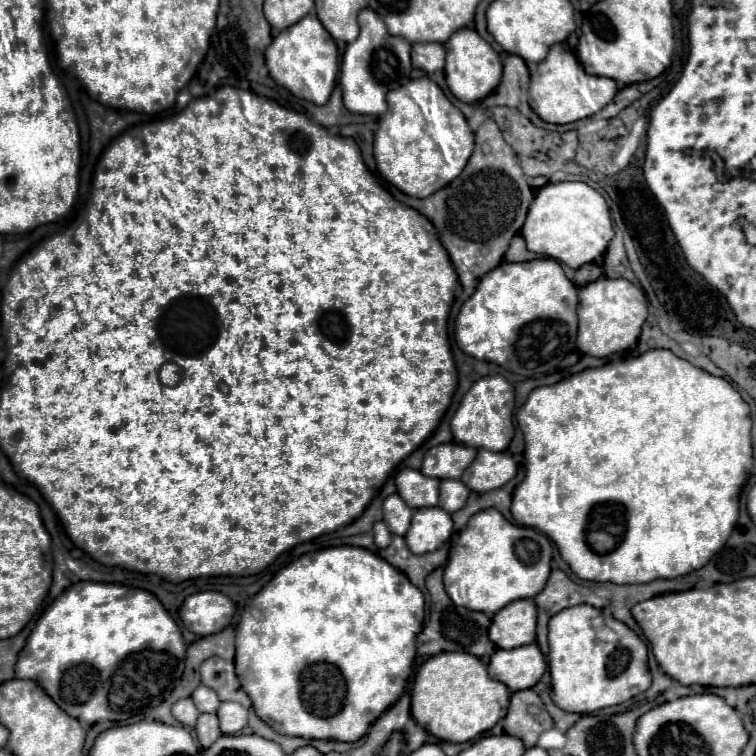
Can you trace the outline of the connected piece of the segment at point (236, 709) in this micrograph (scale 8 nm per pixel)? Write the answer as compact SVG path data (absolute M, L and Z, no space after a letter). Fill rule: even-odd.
M221 702L217 718L223 734L237 734L247 724L247 710L237 702Z

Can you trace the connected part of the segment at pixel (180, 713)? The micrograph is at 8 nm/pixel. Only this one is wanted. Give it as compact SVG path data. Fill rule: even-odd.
M183 698L183 700L179 700L179 702L173 704L173 716L175 716L181 724L193 728L195 722L197 722L199 710L195 708L195 704L193 704L191 698Z

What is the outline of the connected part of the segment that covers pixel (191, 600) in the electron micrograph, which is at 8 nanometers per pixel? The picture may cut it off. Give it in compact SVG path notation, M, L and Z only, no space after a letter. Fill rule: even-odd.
M199 592L189 596L181 610L181 622L185 628L197 636L217 634L227 628L233 620L235 604L229 596L221 592Z

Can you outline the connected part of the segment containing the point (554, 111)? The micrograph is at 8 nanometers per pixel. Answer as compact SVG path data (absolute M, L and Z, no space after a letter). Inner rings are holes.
M559 44L551 46L551 54L547 54L547 58L531 74L529 106L541 120L549 124L569 124L597 114L603 106L607 106L615 98L615 94L617 94L615 80L587 74L579 64L579 60L575 58L575 54L563 48L563 44Z

